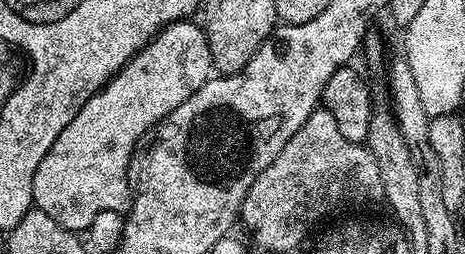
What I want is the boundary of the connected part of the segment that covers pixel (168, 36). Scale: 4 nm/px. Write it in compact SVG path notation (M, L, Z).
M182 21L180 23L166 23L151 42L145 46L142 51L138 51L136 55L129 58L129 62L124 67L117 70L116 75L101 88L96 91L89 100L83 105L83 109L79 109L79 113L72 119L63 129L63 133L59 133L59 137L55 137L55 145L51 145L51 149L47 149L47 157L43 157L43 161L39 161L39 169L35 169L35 181L33 182L33 205L34 208L43 213L47 213L47 217L55 217L55 221L59 221L59 225L63 225L68 231L76 231L78 233L88 232L89 226L99 213L105 210L124 212L131 203L131 171L128 171L129 162L133 159L133 150L137 147L137 142L141 138L148 136L150 132L156 128L161 120L166 119L175 109L179 109L179 105L183 105L183 101L187 101L195 92L200 89L204 83L214 74L213 54L211 53L211 45L209 38L205 35L204 26L193 24L193 21Z

